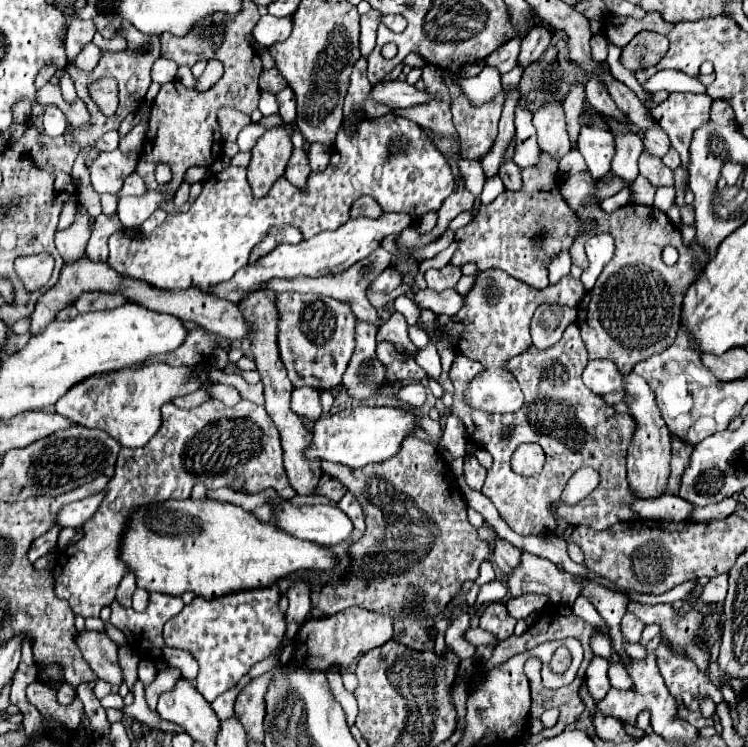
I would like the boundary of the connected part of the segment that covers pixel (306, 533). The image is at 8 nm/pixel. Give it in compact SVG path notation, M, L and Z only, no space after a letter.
M267 499L267 503L273 507L271 523L275 523L275 527L279 527L281 531L297 539L305 539L305 541L329 547L329 545L347 541L347 537L351 537L353 533L353 523L349 521L349 517L333 505L301 505L299 507L299 505L293 505L291 501L271 501L271 499Z

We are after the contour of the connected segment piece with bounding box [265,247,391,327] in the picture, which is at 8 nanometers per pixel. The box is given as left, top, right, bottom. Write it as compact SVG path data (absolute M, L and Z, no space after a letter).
M379 247L379 249L375 249L375 253L371 253L369 259L363 259L361 263L357 261L353 267L347 267L345 273L339 273L339 275L335 273L335 275L325 277L325 279L323 279L323 277L317 277L317 279L313 279L313 277L273 279L273 281L267 283L265 289L273 289L273 291L277 291L277 293L281 293L281 291L309 291L309 293L319 293L319 295L335 297L335 299L339 299L339 301L347 301L347 303L351 305L351 311L355 311L355 317L357 317L357 319L363 319L363 321L375 323L375 325L379 327L379 315L377 315L377 309L367 301L365 291L367 291L367 287L371 285L369 281L375 279L383 269L387 269L389 263L391 263L391 255L389 255L383 247Z

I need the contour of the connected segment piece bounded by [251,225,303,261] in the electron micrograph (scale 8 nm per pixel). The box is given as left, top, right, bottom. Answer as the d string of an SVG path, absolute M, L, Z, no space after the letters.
M279 225L279 229L271 229L271 233L267 233L267 237L259 241L259 245L255 245L255 249L251 251L251 261L273 251L279 243L299 243L299 241L303 241L299 229L295 229L293 225Z

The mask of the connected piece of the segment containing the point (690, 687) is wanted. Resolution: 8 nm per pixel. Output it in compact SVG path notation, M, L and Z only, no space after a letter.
M663 637L663 645L655 651L655 657L657 657L657 665L659 665L661 677L663 677L665 685L667 685L667 689L669 689L669 693L671 693L671 695L675 697L675 701L679 703L679 717L687 719L691 725L697 725L699 729L711 725L713 721L711 721L711 719L705 719L705 717L701 715L699 703L697 703L695 697L697 697L697 695L710 695L716 705L718 705L724 701L719 688L711 684L711 679L709 679L705 673L701 673L685 655L675 653L675 651L669 647L669 643L667 643L665 637Z

